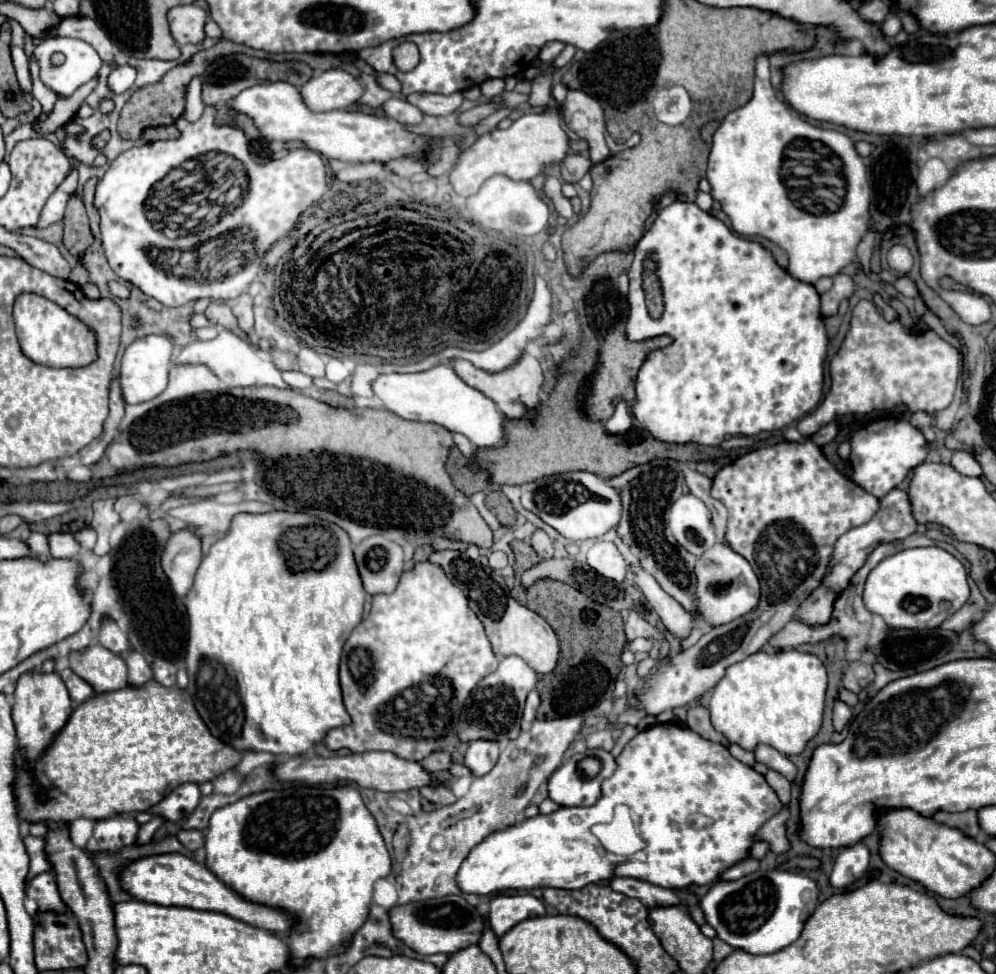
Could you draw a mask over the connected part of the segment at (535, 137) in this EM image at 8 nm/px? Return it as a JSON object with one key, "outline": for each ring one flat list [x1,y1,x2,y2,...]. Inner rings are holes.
{"outline":[[554,111,528,113,516,119,508,129,492,129,490,133,478,137,468,149,464,149,450,171,450,185,458,195,472,195,480,189,482,181,494,175,506,175,514,181,528,181,544,171,550,163,562,161,570,151,568,135,560,127,560,115]]}

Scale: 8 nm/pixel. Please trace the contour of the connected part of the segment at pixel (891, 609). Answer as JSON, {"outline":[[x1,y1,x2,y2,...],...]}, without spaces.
{"outline":[[942,547,904,549,880,561,868,575,864,605,894,629,934,629,954,615,970,597,964,565]]}

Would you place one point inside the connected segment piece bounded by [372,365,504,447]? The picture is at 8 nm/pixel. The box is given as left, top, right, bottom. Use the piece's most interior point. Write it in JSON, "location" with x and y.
{"location":[438,395]}

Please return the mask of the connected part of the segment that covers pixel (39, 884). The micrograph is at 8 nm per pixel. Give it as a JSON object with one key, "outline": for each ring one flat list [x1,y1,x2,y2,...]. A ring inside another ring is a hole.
{"outline":[[40,873,34,877,26,889,28,897,38,903,40,911,54,911,54,913,70,913,68,905,62,901,56,877,52,873]]}

